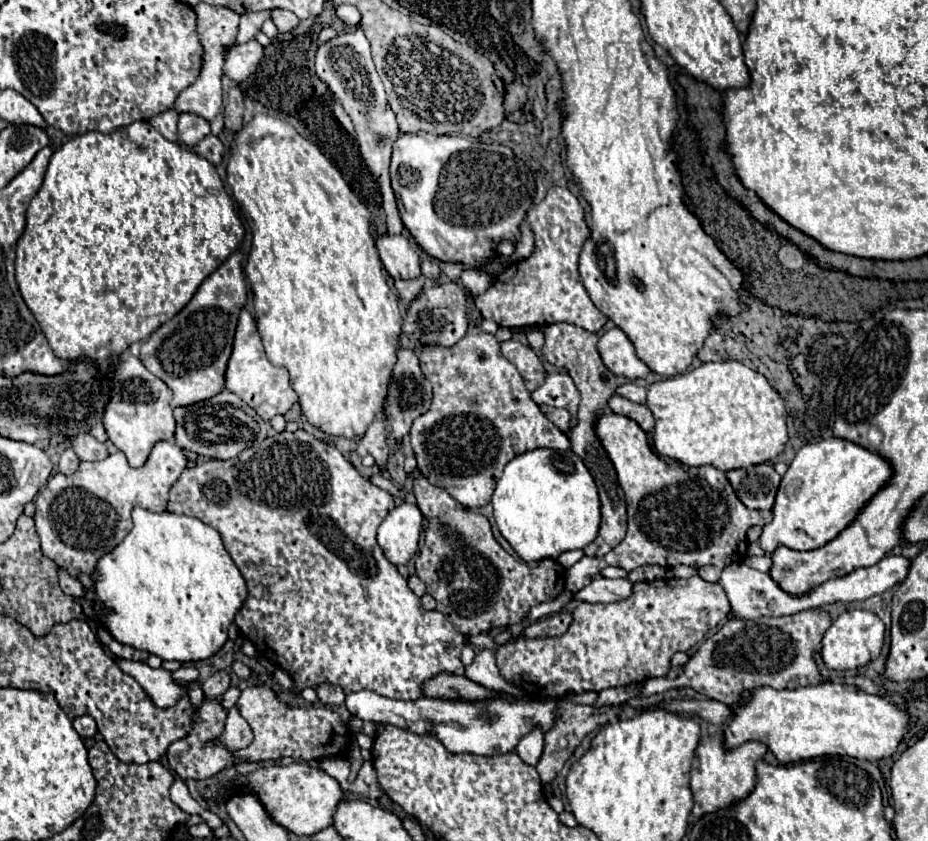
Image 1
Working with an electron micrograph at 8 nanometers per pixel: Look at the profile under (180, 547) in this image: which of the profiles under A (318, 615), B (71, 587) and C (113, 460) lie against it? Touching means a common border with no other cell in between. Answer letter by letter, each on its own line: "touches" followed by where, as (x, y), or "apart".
A: touches (225, 549)
B: touches (80, 595)
C: touches (128, 533)

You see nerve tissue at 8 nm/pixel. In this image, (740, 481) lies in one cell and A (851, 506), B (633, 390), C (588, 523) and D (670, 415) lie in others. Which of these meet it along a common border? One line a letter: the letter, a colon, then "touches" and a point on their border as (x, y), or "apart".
A: touches (776, 493)
B: apart
C: apart
D: touches (749, 467)

